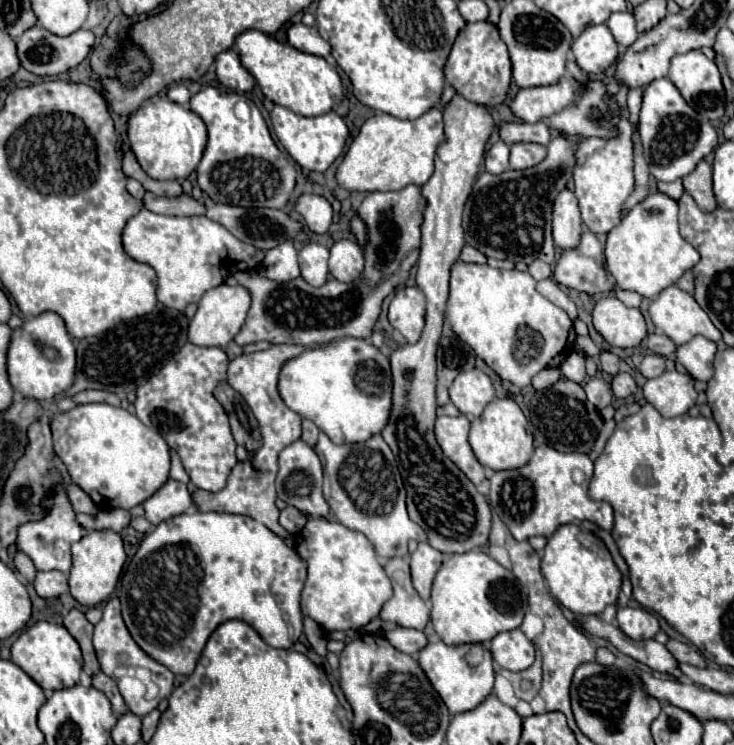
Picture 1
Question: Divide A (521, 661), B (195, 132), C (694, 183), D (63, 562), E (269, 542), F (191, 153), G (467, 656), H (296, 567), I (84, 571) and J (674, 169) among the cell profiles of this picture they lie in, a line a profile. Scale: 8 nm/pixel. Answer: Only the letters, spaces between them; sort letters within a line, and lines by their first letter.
A
B F
C
D
E H
G
I
J

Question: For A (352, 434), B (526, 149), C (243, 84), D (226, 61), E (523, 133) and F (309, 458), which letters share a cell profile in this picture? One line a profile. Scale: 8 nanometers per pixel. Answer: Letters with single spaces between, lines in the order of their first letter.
A
B
C D
E
F

